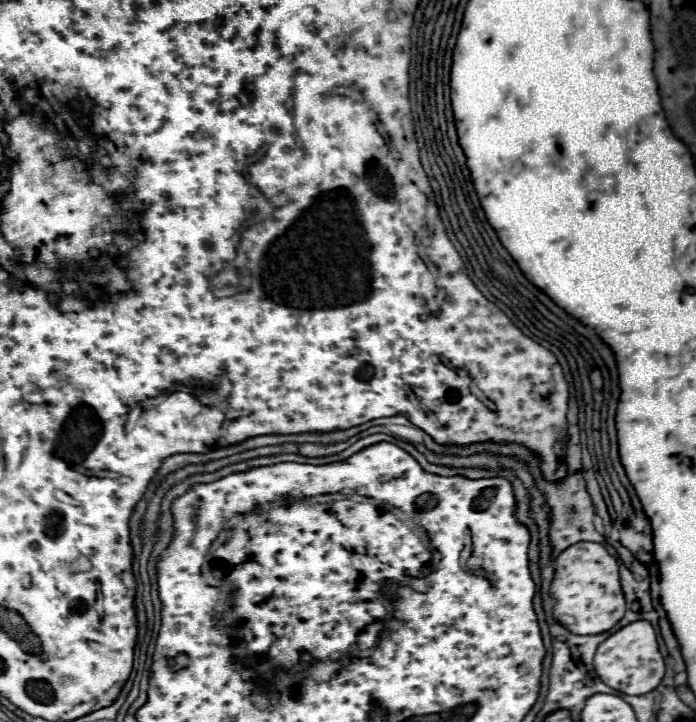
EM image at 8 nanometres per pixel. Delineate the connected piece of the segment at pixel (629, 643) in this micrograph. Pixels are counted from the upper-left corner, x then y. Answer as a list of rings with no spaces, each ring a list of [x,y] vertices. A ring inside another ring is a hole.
[[[638,620],[630,626],[620,628],[616,634],[612,634],[606,642],[602,642],[602,646],[598,646],[598,652],[594,656],[594,666],[596,666],[596,674],[608,686],[614,686],[614,690],[622,694],[652,692],[664,678],[664,660],[658,650],[656,632],[650,626],[650,622]]]

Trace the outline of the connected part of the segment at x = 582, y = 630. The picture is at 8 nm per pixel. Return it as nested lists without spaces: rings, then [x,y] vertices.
[[[578,542],[566,548],[556,558],[556,574],[550,592],[556,600],[554,620],[560,622],[564,628],[568,628],[572,634],[602,634],[604,630],[612,630],[624,616],[626,604],[624,604],[624,594],[618,578],[618,562],[608,554],[608,550],[602,544],[596,542]]]

